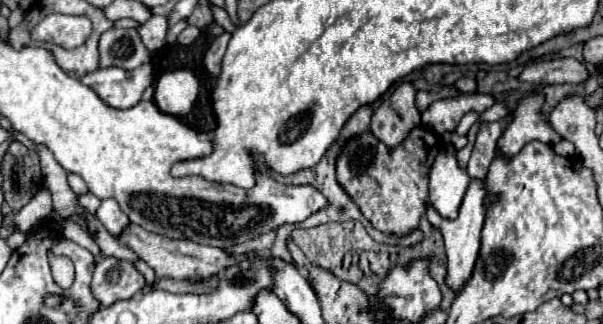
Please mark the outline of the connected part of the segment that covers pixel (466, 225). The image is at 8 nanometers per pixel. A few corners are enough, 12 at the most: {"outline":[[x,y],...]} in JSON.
{"outline":[[473,179],[459,217],[425,217],[445,239],[447,285],[459,291],[479,257],[485,183]]}

